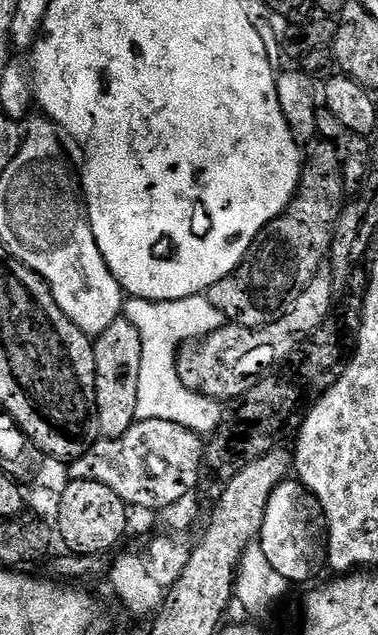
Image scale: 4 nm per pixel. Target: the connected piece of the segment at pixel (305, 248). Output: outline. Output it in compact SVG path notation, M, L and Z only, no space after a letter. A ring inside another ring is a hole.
M317 144L309 149L311 152L308 152L308 159L302 165L298 192L289 206L272 222L268 222L264 230L260 230L260 234L252 242L250 253L242 259L240 266L232 270L232 274L220 278L220 282L216 282L205 292L206 300L212 302L216 310L220 310L223 321L245 328L263 328L276 322L289 308L293 308L296 298L300 298L308 282L312 282L318 269L323 267L324 261L329 257L334 227L348 195L342 179L343 157L339 149L334 149L330 144Z

